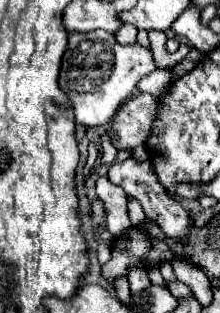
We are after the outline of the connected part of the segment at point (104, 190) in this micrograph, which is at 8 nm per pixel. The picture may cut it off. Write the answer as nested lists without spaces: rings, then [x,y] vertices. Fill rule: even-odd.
[[[101,176],[97,180],[97,196],[105,206],[107,214],[107,230],[117,238],[123,230],[127,230],[129,218],[127,218],[127,194],[115,184],[109,182],[107,176]]]

